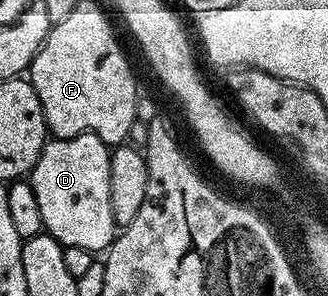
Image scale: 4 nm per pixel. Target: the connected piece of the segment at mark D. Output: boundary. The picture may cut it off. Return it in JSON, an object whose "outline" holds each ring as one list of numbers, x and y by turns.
{"outline":[[82,133,76,137,61,137,48,140,43,146,37,163,31,168,29,180,37,195,37,207,41,211,44,230,65,247,85,247,93,255,110,249,117,236,113,219,113,206,109,204,109,167,112,150,96,133]]}

